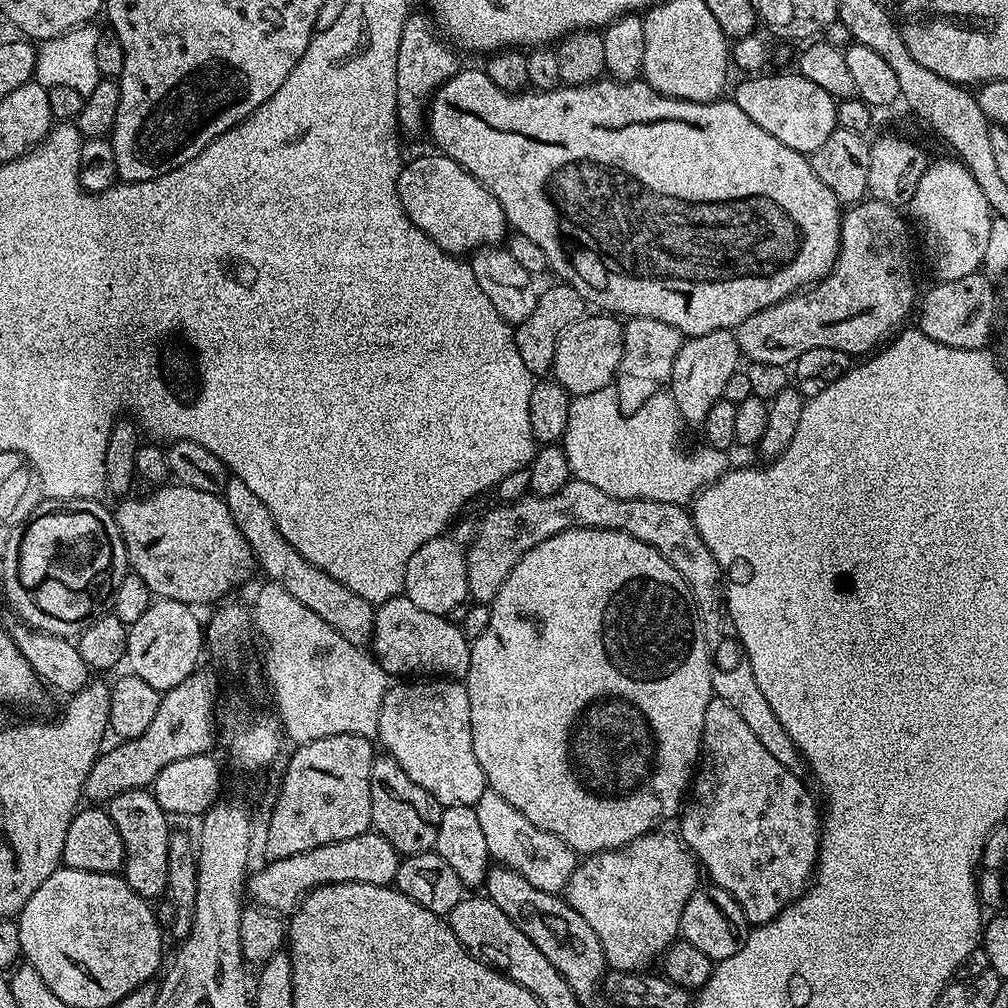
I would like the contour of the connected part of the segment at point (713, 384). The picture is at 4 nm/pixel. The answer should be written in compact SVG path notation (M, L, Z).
M719 328L710 334L702 334L685 339L678 350L678 358L674 358L674 370L672 371L672 379L670 381L670 395L674 398L674 402L678 406L680 416L684 419L685 425L696 426L703 425L706 414L710 414L710 406L714 406L714 402L722 399L726 390L726 381L729 380L730 374L734 374L741 367L742 357L740 355L740 347L736 341L735 331Z

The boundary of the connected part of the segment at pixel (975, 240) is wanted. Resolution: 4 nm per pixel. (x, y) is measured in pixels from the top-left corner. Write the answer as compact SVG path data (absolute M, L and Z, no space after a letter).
M957 159L933 161L927 171L919 180L918 186L912 195L908 210L912 212L913 223L918 224L922 244L928 258L928 262L936 274L936 280L944 283L957 278L964 278L970 273L979 271L984 263L987 243L990 242L990 230L994 214L986 202L985 192L978 182L970 174L965 165Z

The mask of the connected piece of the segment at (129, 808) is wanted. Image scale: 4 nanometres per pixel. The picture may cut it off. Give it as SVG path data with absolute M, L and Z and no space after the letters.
M131 788L130 791L118 794L106 804L108 817L114 822L114 826L118 826L118 834L122 834L124 881L139 896L145 898L163 897L168 887L166 862L168 861L168 837L170 835L168 820L170 816L169 813L154 810L155 808L155 796L142 788Z

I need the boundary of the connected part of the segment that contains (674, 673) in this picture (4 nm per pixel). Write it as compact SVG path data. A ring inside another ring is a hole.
M567 528L554 534L554 538L546 538L546 542L538 542L534 550L520 559L506 582L502 582L502 590L498 590L487 612L488 625L477 640L475 637L471 641L470 670L466 677L474 754L484 771L487 787L502 794L514 810L522 810L534 826L562 838L577 854L620 848L634 838L659 829L663 820L675 817L681 811L700 759L702 721L706 718L706 706L714 698L706 642L702 642L702 634L696 627L692 595L682 574L658 550L646 546L646 542L638 542L630 534L605 528Z

